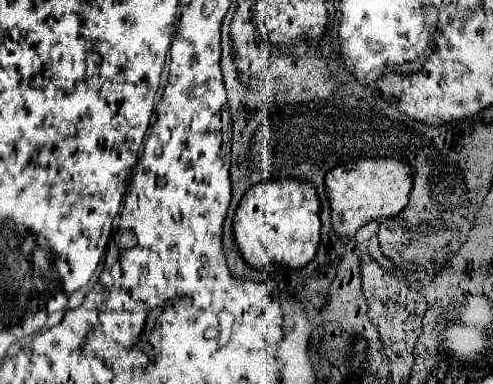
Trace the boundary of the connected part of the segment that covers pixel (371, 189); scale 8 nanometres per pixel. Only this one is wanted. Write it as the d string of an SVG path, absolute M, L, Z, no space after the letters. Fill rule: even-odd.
M359 158L329 170L325 184L331 200L333 230L353 236L367 222L393 218L407 206L409 190L413 188L413 168L397 158Z

